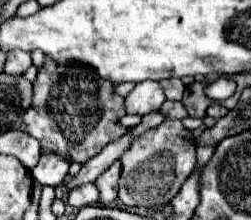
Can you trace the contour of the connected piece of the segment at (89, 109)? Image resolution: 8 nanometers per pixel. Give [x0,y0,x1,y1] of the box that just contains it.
[20,57,130,163]

